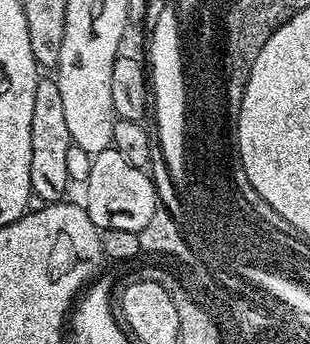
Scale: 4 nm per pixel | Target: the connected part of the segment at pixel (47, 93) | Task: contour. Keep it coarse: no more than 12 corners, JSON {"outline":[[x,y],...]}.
{"outline":[[57,80],[32,103],[30,192],[47,203],[70,185],[72,142]]}

